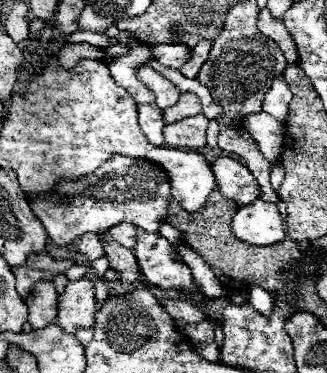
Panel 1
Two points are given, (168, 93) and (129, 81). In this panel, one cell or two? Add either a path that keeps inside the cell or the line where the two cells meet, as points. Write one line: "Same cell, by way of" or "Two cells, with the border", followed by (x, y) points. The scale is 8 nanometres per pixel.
Two cells, with the border (148, 64), (138, 69), (137, 76), (149, 90), (153, 91), (155, 104)

